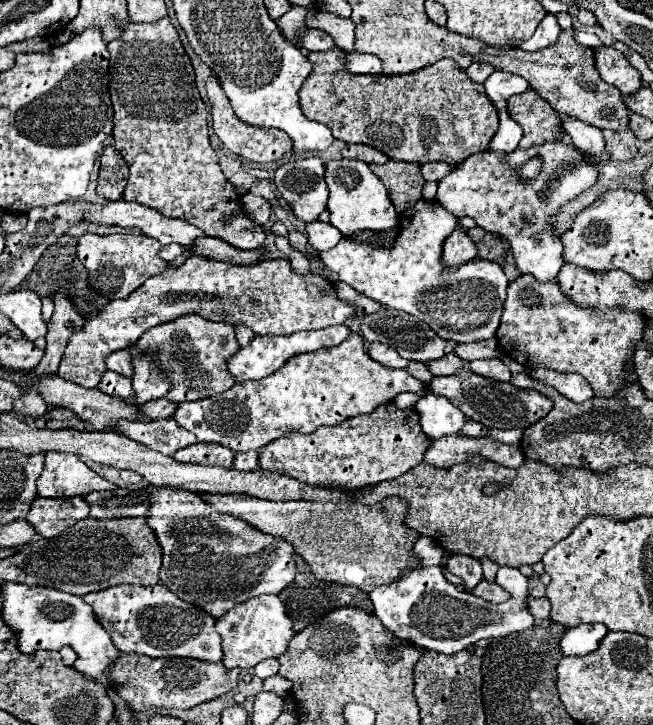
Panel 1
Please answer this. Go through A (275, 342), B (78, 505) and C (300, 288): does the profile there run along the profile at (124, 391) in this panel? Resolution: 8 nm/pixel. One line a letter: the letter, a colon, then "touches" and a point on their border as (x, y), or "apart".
A: apart
B: apart
C: touches (100, 378)

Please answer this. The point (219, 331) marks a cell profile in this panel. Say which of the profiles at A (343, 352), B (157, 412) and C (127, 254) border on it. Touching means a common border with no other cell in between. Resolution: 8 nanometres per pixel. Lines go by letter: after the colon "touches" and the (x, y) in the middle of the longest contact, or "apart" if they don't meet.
A: touches (208, 397)
B: touches (171, 399)
C: apart

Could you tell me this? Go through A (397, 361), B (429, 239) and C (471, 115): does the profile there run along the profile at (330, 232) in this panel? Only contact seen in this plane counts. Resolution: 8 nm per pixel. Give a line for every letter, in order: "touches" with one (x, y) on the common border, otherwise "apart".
A: apart
B: touches (332, 247)
C: apart

